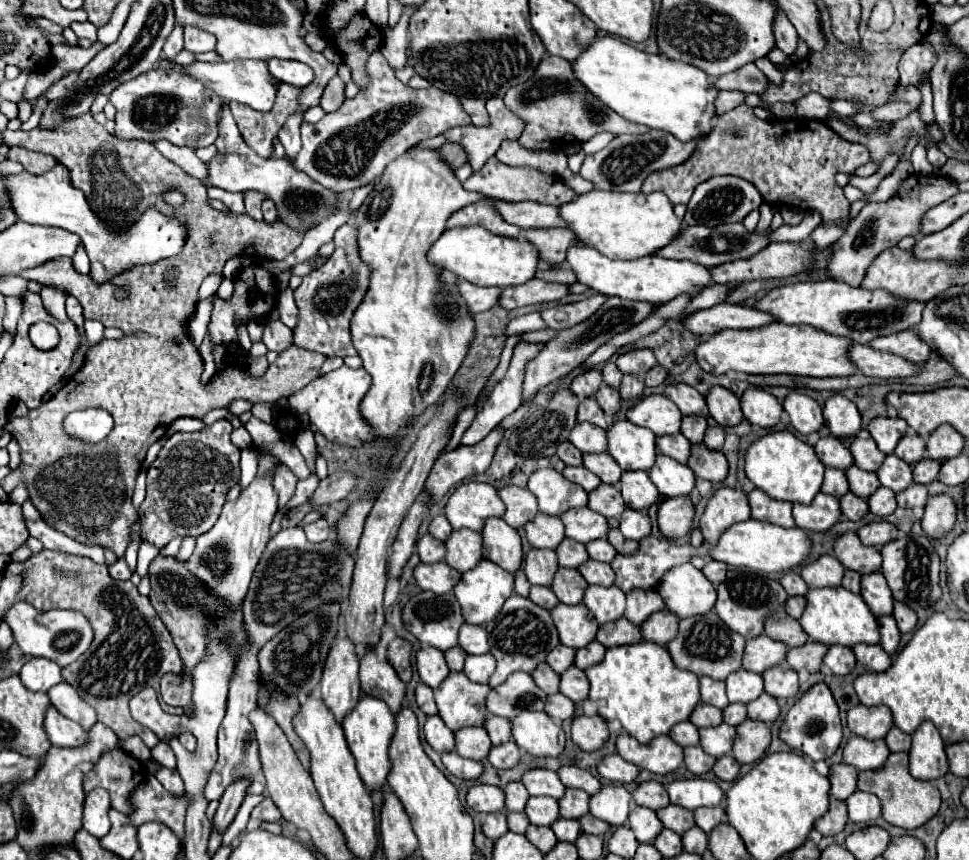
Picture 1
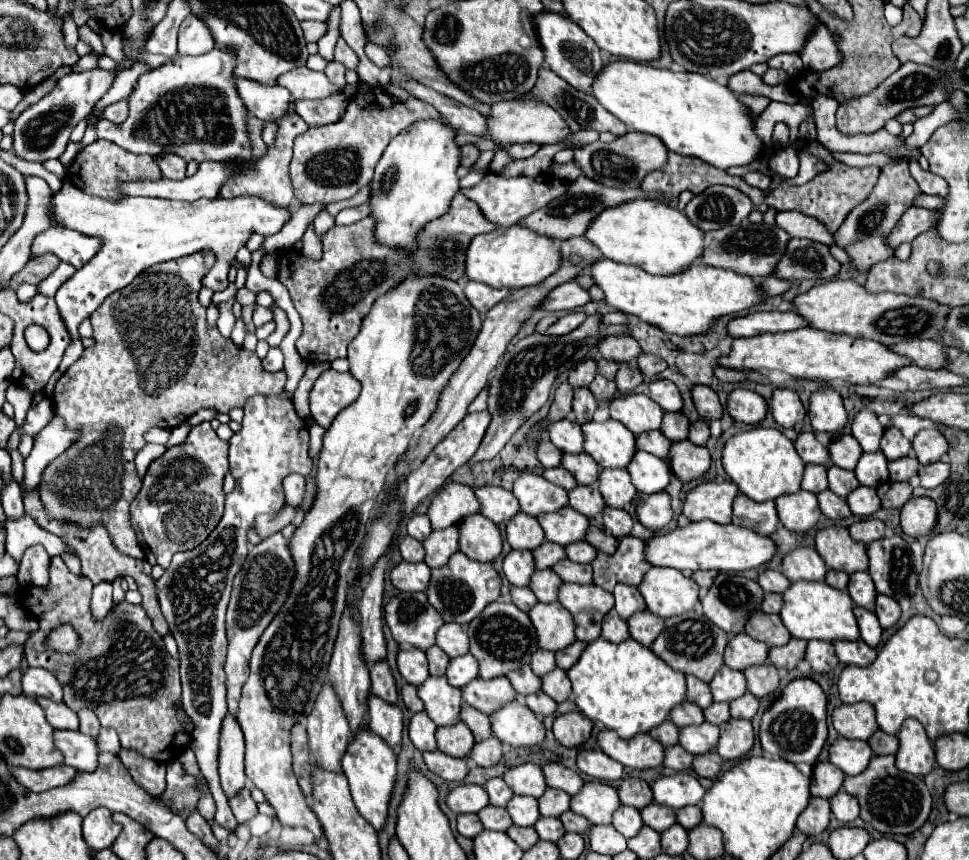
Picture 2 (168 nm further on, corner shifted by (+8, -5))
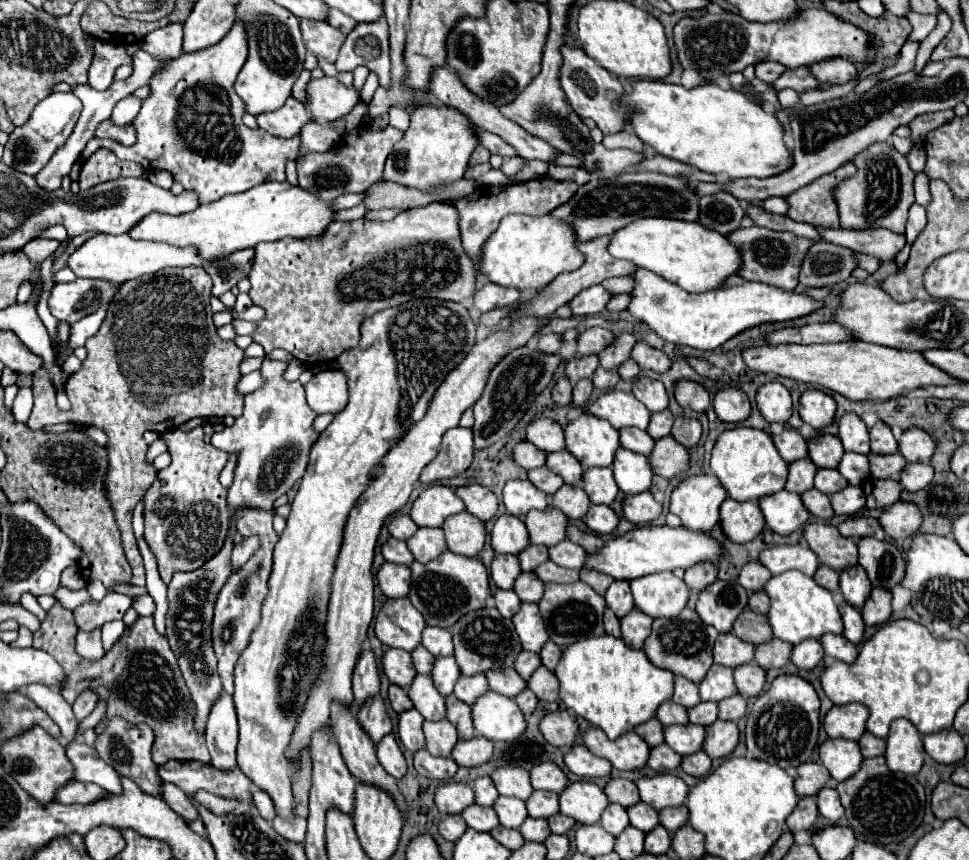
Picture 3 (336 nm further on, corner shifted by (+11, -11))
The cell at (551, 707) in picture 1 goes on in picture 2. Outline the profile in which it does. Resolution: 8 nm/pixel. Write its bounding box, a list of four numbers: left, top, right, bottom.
[525,692,557,716]

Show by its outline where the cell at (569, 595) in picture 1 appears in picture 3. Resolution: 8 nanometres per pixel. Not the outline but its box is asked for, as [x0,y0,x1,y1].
[514,572,544,602]

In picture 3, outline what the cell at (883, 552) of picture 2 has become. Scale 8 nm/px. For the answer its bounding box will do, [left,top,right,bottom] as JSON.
[858,536,906,590]

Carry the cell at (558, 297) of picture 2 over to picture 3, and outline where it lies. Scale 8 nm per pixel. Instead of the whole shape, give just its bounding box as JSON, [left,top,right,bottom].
[568,286,610,316]

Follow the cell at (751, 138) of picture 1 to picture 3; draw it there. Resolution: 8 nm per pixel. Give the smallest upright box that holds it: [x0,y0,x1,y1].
[786,164,856,226]

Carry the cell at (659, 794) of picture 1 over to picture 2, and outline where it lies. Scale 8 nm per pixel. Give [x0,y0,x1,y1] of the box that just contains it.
[617,778,653,810]

